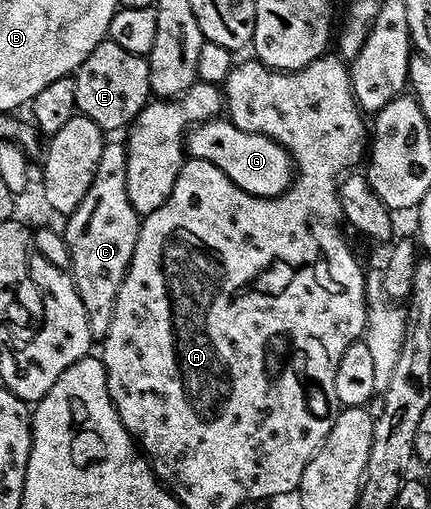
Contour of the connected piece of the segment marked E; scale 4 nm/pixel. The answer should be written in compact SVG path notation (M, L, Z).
M109 39L101 41L72 76L76 83L77 112L92 119L103 131L125 130L152 97L149 60L141 53L124 51L120 43Z

